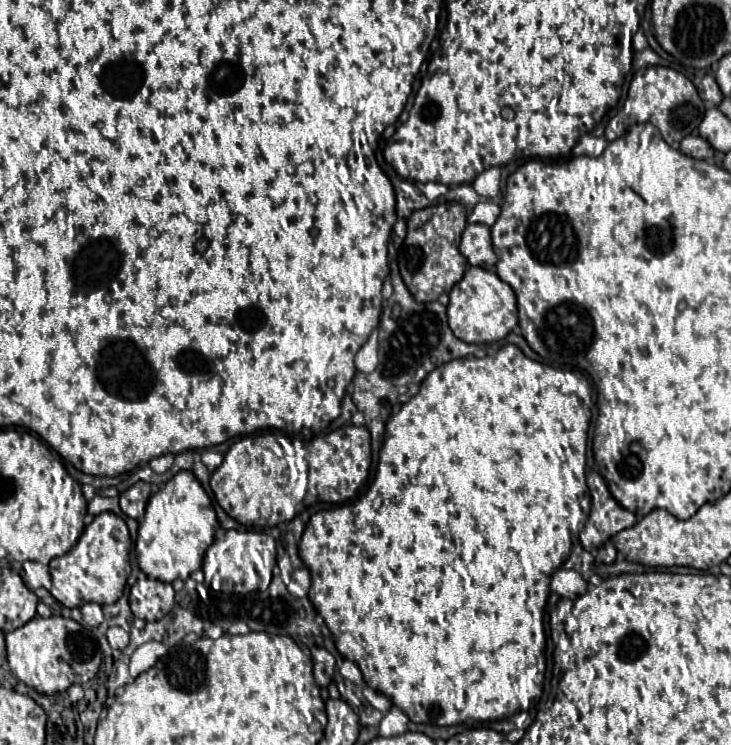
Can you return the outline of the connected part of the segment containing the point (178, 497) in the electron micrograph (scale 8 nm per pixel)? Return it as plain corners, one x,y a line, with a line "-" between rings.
179,471
147,503
145,517
139,525
139,537
135,541
141,571
151,579
167,583
175,579
185,581
193,571
201,569
203,555
213,543
217,527
215,509
199,479
191,471

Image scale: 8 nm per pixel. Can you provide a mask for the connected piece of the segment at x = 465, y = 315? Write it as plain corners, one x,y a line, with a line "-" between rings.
469,267
465,277
449,293
449,327
453,335
465,343
491,343
503,339
517,325
517,301
513,289
495,273

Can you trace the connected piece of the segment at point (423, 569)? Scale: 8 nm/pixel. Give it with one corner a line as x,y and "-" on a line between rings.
505,345
495,355
483,359
455,359
439,365
439,369
423,379
419,393
401,405
399,413
389,417
385,427
387,439
381,447
377,475
369,491
353,505
319,511
309,519
299,543
299,555
311,571
311,603
327,623
337,651
345,659
353,659
365,683
389,697
413,723
457,725
467,719
499,721
518,711
528,711
534,700
541,697
545,675
537,679
537,674
547,669
545,646
551,636
547,607
551,573
565,563
572,547
579,543
580,530
591,510
585,467
591,469
595,462
593,435
597,416
591,418
593,405
591,383
585,375
578,370
553,369
533,361
515,345

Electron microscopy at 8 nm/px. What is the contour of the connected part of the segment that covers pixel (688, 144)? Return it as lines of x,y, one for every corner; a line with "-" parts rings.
687,135
683,141
681,141
681,147
679,147
685,155
693,157
693,159
705,159
705,161
711,161
713,159
713,149
711,145
707,145
707,141
703,141
703,137
695,137
695,135

